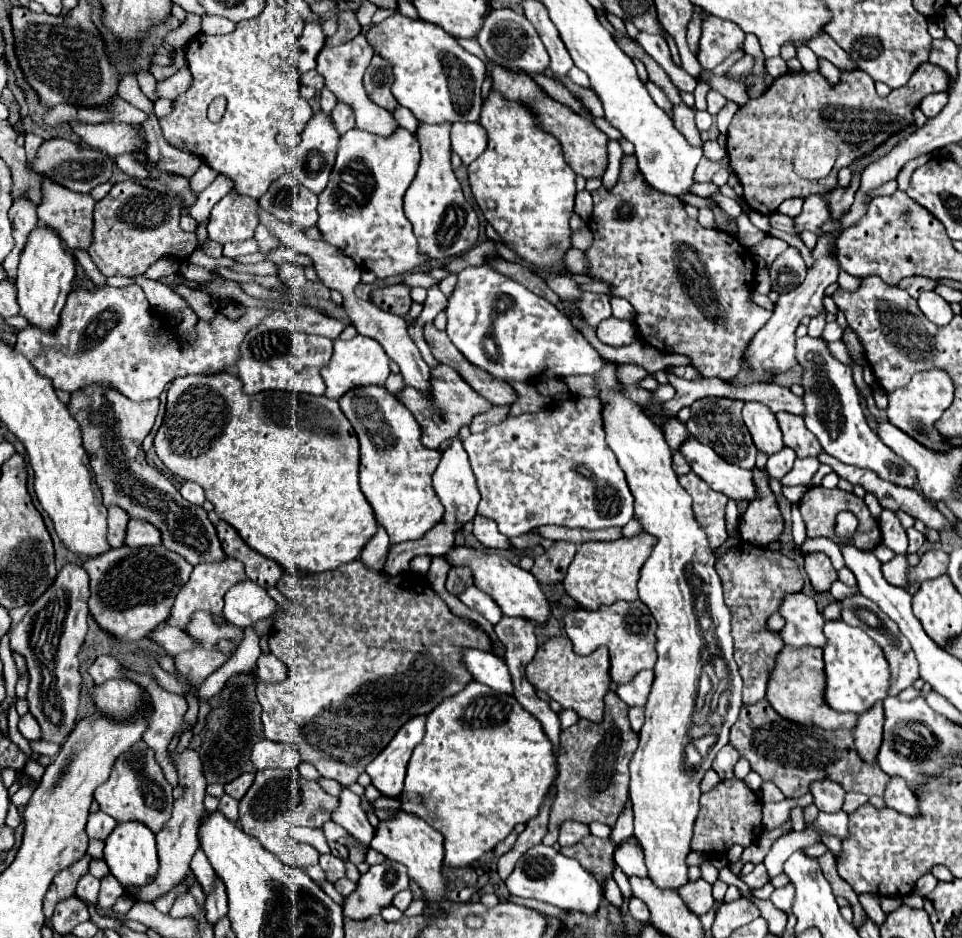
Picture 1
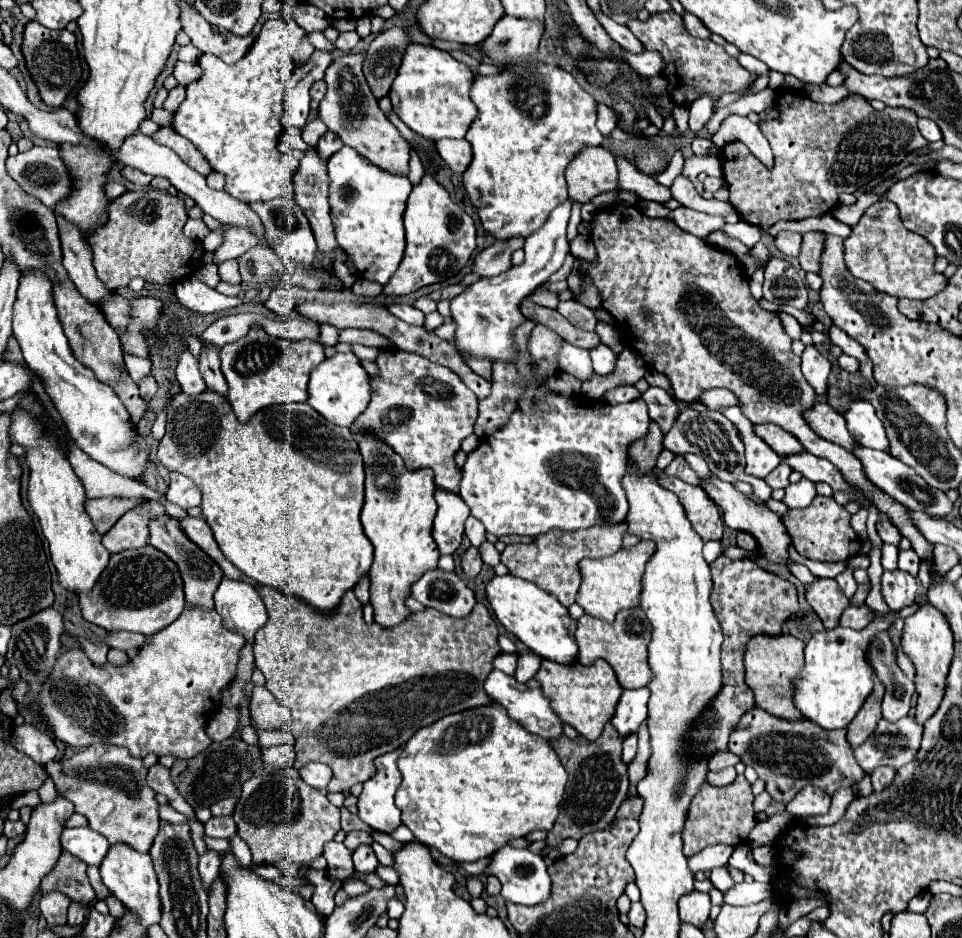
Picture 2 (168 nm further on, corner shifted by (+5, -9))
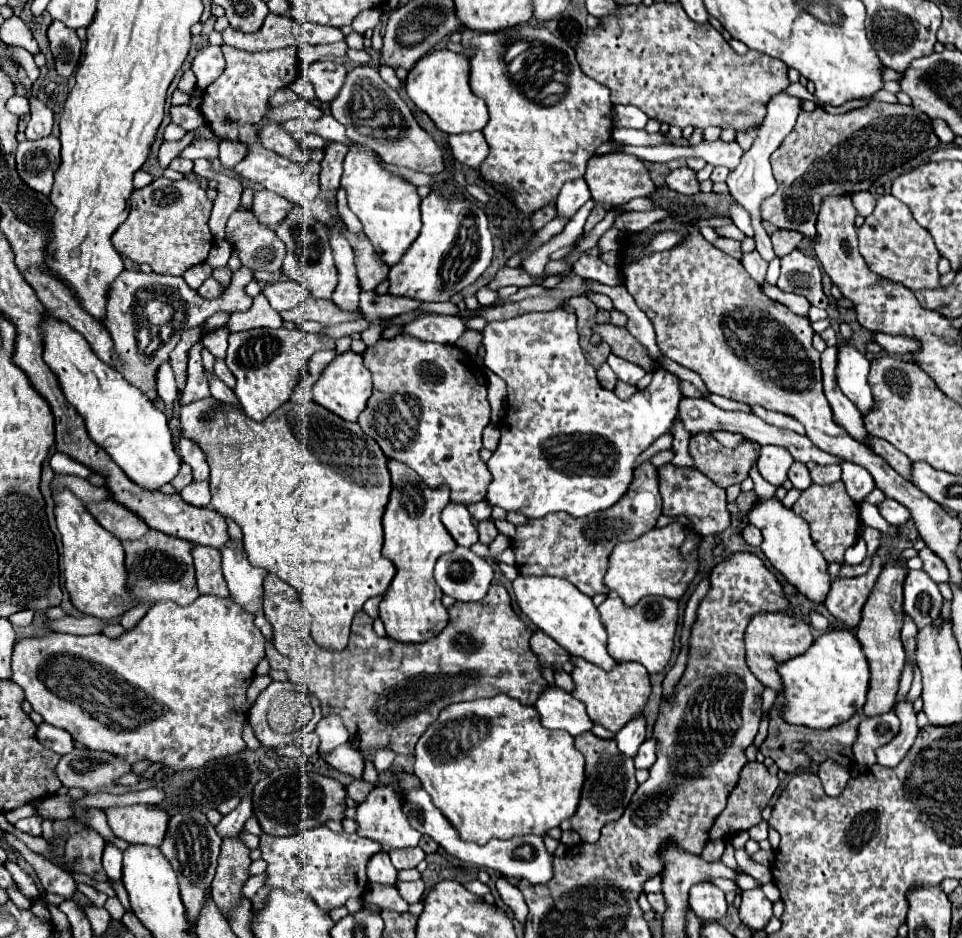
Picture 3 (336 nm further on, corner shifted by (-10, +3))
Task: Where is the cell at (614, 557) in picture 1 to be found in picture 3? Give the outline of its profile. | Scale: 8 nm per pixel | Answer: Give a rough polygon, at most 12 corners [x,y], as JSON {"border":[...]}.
{"border":[[684,526],[654,528],[612,552],[606,586],[628,606],[680,600],[698,572]]}

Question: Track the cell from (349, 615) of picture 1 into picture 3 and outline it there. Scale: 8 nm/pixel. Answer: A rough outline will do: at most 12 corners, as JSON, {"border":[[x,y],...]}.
{"border":[[264,578],[288,678],[360,752],[414,746],[454,704],[546,686],[530,626],[492,584],[422,644],[354,616],[344,652]]}

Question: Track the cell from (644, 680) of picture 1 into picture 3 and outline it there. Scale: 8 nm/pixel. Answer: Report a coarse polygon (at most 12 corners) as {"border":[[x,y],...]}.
{"border":[[644,716],[632,720],[614,740],[624,756],[634,758],[646,738]]}

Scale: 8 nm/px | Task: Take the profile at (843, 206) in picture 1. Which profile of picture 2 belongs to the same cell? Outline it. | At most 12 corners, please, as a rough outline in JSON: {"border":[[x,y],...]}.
{"border":[[825,232],[803,234],[801,268],[821,270]]}

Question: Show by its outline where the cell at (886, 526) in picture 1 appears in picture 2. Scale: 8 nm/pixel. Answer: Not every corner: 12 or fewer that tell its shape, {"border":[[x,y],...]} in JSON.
{"border":[[889,520],[877,522],[877,534],[885,544],[899,546],[901,534]]}

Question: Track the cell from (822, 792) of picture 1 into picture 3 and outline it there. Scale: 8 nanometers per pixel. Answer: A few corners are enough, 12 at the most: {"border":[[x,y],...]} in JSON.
{"border":[[834,760],[820,764],[818,776],[828,796],[840,796],[850,776]]}

